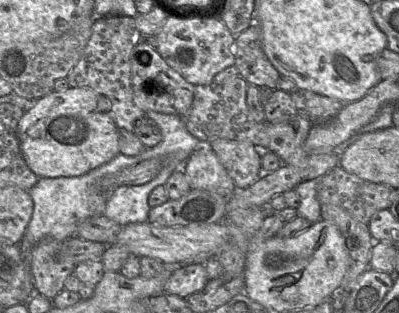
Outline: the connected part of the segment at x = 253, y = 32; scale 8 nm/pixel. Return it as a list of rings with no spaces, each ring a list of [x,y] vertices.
[[[258,23],[251,24],[235,36],[235,63],[248,84],[279,89],[280,73],[267,58],[262,46],[262,34]]]

